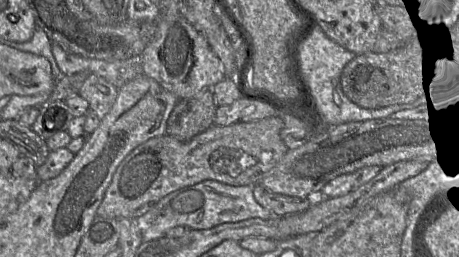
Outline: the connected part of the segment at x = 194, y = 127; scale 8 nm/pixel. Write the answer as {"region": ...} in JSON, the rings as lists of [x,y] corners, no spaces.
{"region":[[[213,88],[179,99],[167,120],[166,134],[181,142],[191,140],[214,124],[216,108]]]}

